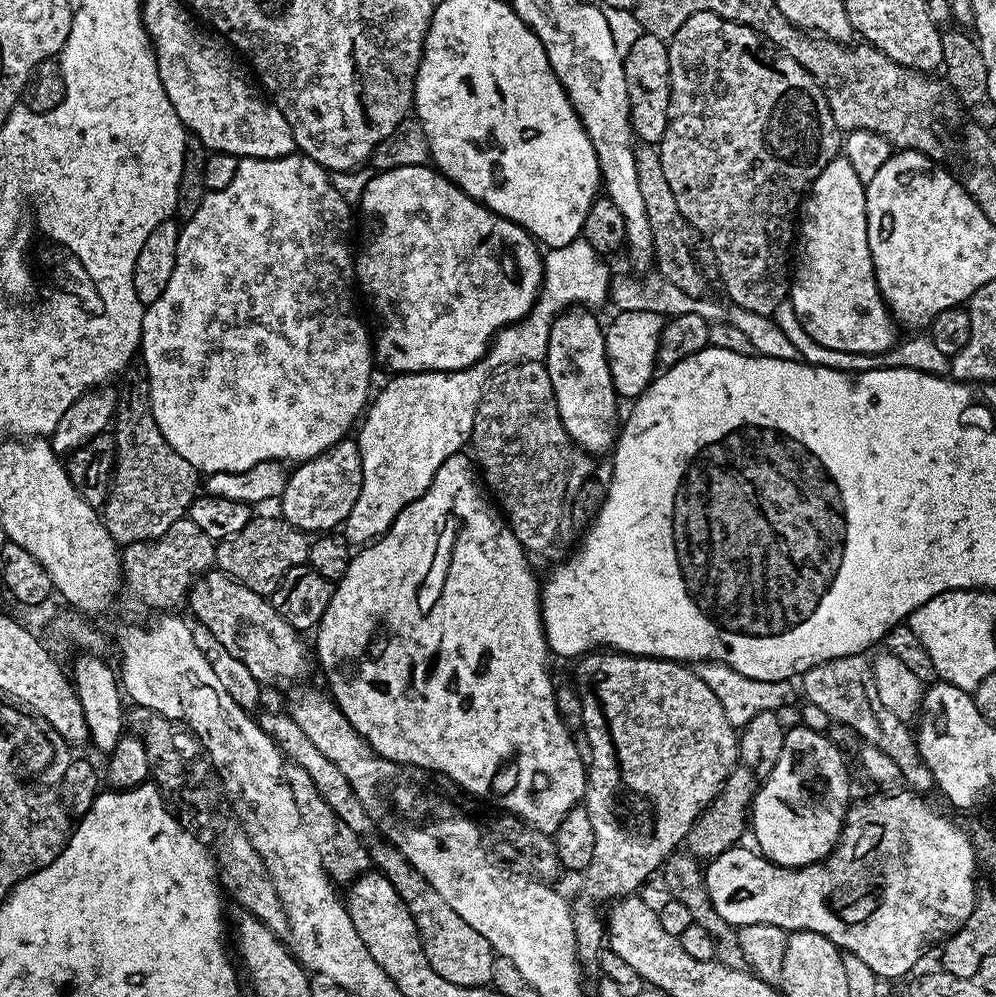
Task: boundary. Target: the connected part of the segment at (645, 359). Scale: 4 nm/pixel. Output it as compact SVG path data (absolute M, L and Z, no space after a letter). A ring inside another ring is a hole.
M646 310L617 311L615 315L616 317L604 328L606 358L617 397L624 399L625 396L628 402L632 402L648 389L657 375L658 342L666 320L665 317Z

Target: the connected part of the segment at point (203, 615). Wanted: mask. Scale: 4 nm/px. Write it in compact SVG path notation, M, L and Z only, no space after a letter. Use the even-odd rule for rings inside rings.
M209 570L199 577L188 591L186 608L192 611L191 619L206 626L261 685L288 684L307 674L310 652L304 649L296 629L276 613L271 599L231 580L224 572Z

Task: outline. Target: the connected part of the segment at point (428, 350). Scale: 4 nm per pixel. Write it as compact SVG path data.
M419 164L418 166L398 166L397 168L391 168L385 172L377 171L376 176L372 176L364 184L364 193L360 196L360 208L364 211L364 245L361 246L360 252L358 248L358 255L354 260L354 280L358 285L359 291L365 292L368 295L368 300L372 303L372 312L376 315L377 328L374 328L374 360L377 365L380 364L388 371L388 374L403 374L405 372L457 372L463 368L469 368L471 364L477 364L480 360L483 360L484 355L488 352L488 346L492 342L492 337L500 331L501 328L505 328L507 324L517 324L527 312L532 311L536 296L540 292L540 283L544 280L544 261L542 259L541 249L538 247L537 241L525 230L522 226L518 226L513 220L506 219L505 216L500 216L496 212L490 211L484 204L479 204L474 198L470 198L457 184L447 180L442 173L440 173L435 167L428 164Z

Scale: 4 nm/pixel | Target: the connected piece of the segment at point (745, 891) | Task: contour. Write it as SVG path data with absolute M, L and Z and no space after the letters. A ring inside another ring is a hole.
M897 790L891 794L876 794L869 800L860 800L851 805L848 814L844 818L844 830L836 841L830 855L824 857L819 864L806 864L803 868L781 868L780 865L772 863L767 856L751 847L737 846L726 850L711 861L706 868L706 883L708 893L712 899L714 910L718 910L720 917L728 924L739 926L741 924L769 924L778 926L787 933L796 931L817 931L818 934L825 935L830 942L834 943L845 953L852 952L858 958L866 962L866 965L873 968L877 976L885 981L896 980L899 976L904 976L920 959L924 956L924 951L931 946L935 940L943 941L945 938L957 932L970 918L970 914L976 905L978 887L976 888L976 872L978 873L978 861L976 859L976 847L972 845L972 837L967 831L963 832L954 821L948 816L943 816L940 812L935 812L927 804L923 795L911 790Z

